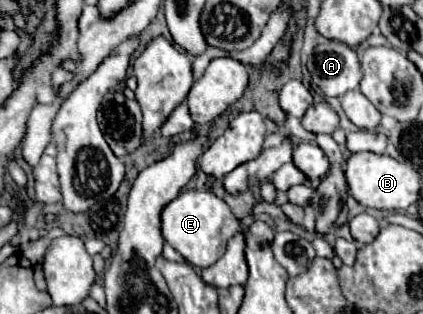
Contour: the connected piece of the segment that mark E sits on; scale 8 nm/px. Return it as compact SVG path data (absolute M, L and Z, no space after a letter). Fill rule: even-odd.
M195 189L181 191L179 197L163 209L161 219L163 219L161 231L165 241L177 253L181 253L189 265L203 269L219 261L225 253L227 241L241 231L241 223L231 213L229 205L211 191L195 191Z

